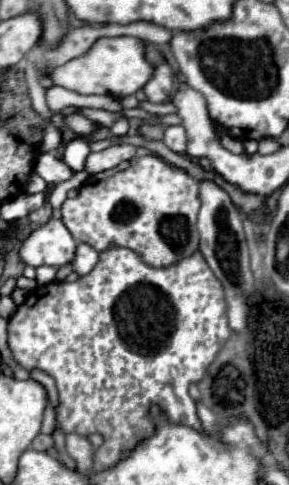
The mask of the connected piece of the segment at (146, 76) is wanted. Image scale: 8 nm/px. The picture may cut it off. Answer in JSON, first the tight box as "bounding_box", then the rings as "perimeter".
{"bounding_box":[50,38,152,98],"perimeter":[[[98,38],[94,46],[80,58],[74,58],[50,72],[56,86],[78,94],[108,94],[114,98],[124,98],[136,94],[152,78],[152,64],[144,56],[144,44],[138,38]]]}

